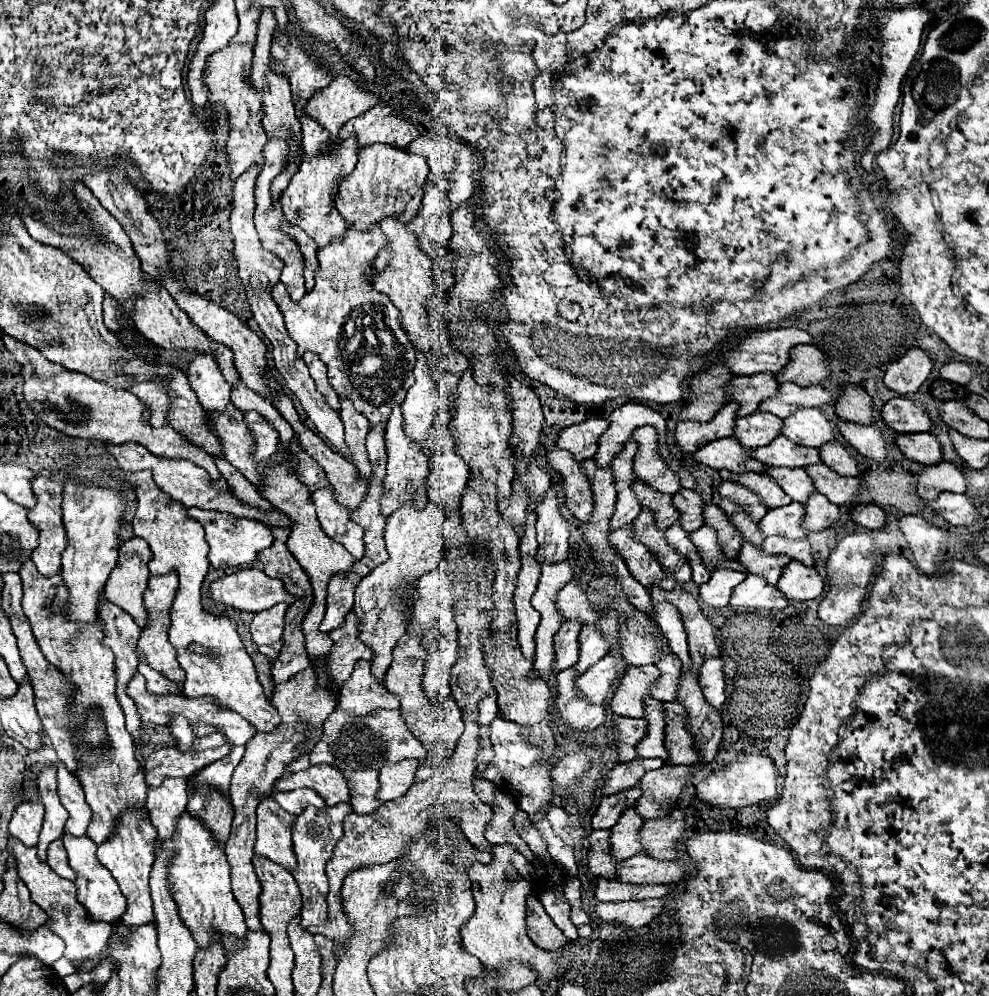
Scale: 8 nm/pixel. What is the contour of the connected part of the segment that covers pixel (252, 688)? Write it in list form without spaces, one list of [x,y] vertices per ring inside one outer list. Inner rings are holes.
[[[149,470],[129,474],[127,478],[135,486],[139,500],[131,526],[135,536],[145,540],[151,548],[153,554],[149,562],[151,574],[165,574],[171,570],[179,572],[179,592],[171,608],[169,640],[171,644],[175,644],[177,660],[187,672],[183,694],[187,698],[211,696],[213,704],[219,710],[237,712],[255,728],[255,732],[267,732],[267,734],[273,732],[281,722],[279,712],[275,712],[275,706],[265,698],[263,688],[255,674],[253,660],[243,648],[237,630],[233,628],[229,618],[211,616],[201,606],[201,584],[209,568],[209,560],[207,560],[209,544],[205,540],[203,526],[187,514],[187,508],[181,502],[173,502],[169,494],[163,494],[163,490],[157,488],[153,474]],[[191,642],[211,648],[213,656],[195,656],[193,652],[187,650]]]

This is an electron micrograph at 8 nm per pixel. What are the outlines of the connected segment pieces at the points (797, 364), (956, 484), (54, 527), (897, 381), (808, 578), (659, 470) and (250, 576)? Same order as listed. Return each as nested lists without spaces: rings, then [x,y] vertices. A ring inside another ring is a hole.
[[[799,346],[791,354],[791,364],[777,374],[777,380],[793,382],[797,386],[815,386],[831,380],[831,368],[827,356],[815,346]]]
[[[939,462],[935,466],[927,466],[921,472],[917,492],[923,500],[935,500],[941,492],[967,492],[967,482],[963,472],[951,462]]]
[[[35,474],[31,478],[31,490],[35,494],[37,504],[27,512],[27,518],[39,530],[39,548],[33,552],[31,560],[33,560],[33,564],[37,566],[37,570],[41,574],[51,576],[51,574],[57,574],[57,570],[61,568],[61,552],[63,552],[63,548],[67,544],[65,528],[63,528],[63,518],[61,518],[61,492],[63,492],[63,484],[59,484],[53,478],[47,478],[43,474]]]
[[[921,348],[907,350],[897,362],[893,362],[885,372],[885,384],[899,396],[917,392],[921,384],[929,378],[933,370],[933,360]]]
[[[797,560],[787,564],[783,576],[777,582],[777,588],[789,598],[789,602],[805,602],[819,598],[825,582],[813,566],[805,566]]]
[[[641,426],[633,432],[631,438],[639,444],[639,452],[635,458],[635,476],[651,484],[653,488],[659,488],[659,492],[679,492],[683,488],[681,478],[661,458],[657,446],[657,430],[653,426]]]
[[[243,568],[217,578],[209,586],[209,598],[215,604],[243,612],[259,612],[271,608],[277,602],[289,604],[295,600],[295,596],[285,592],[281,580],[269,578],[257,568]]]

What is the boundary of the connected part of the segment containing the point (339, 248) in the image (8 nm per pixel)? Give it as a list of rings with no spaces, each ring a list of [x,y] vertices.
[[[379,222],[371,224],[365,232],[353,230],[347,224],[347,230],[339,242],[331,242],[331,246],[327,244],[325,248],[318,250],[319,268],[315,272],[316,284],[299,304],[291,302],[291,296],[283,282],[279,282],[271,290],[271,298],[283,312],[287,332],[297,342],[297,350],[309,350],[319,354],[319,358],[329,368],[329,378],[335,392],[353,398],[355,410],[365,414],[371,424],[387,422],[393,404],[405,400],[407,390],[413,386],[413,366],[415,366],[415,346],[403,334],[399,322],[399,310],[395,310],[395,304],[391,304],[391,300],[383,292],[377,292],[373,284],[367,282],[367,268],[385,248],[387,248],[387,236],[383,234]]]

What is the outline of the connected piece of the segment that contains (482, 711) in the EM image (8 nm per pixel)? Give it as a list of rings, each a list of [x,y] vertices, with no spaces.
[[[487,696],[479,702],[479,726],[489,726],[497,718],[497,696]]]

